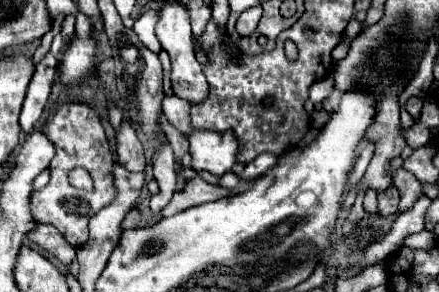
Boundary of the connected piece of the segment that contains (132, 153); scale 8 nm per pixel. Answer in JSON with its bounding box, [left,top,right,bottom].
[116,122,147,172]

